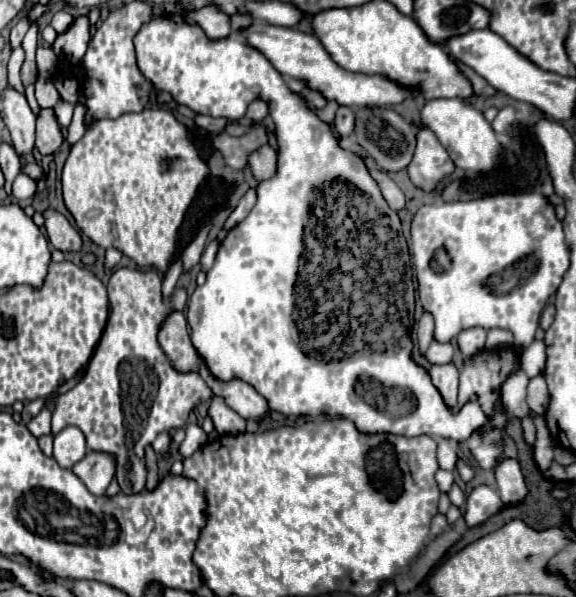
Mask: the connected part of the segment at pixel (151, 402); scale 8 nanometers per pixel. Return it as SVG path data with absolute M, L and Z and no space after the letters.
M117 268L109 278L107 292L111 306L109 322L83 380L57 398L51 432L59 434L67 426L77 426L85 434L89 450L113 454L117 484L129 496L145 490L145 448L159 432L183 428L195 404L213 394L197 372L193 384L191 374L175 370L157 342L157 332L167 316L175 310L184 311L188 297L184 288L176 288L171 298L164 301L157 272Z

